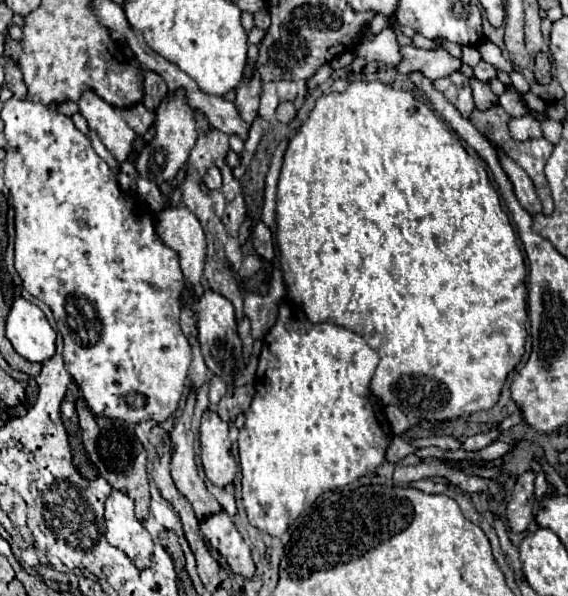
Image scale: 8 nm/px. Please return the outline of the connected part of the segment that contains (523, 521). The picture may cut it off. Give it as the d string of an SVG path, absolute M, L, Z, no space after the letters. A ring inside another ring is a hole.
M533 471L521 473L515 483L513 497L507 503L507 519L509 519L513 533L523 533L533 521L533 503L535 503L533 481L535 481Z

